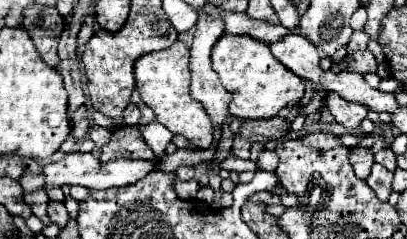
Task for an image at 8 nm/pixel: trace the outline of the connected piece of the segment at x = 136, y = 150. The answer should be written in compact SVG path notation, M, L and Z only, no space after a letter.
M122 127L112 131L112 139L102 147L100 161L112 161L116 157L126 159L150 159L152 149L142 139L142 133L134 127Z

